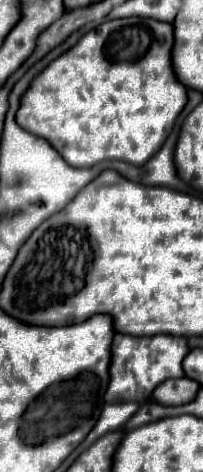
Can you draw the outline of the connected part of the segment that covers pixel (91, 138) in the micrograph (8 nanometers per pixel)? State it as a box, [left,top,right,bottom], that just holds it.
[16,17,186,167]

